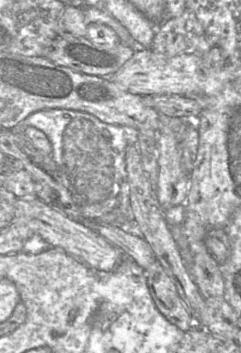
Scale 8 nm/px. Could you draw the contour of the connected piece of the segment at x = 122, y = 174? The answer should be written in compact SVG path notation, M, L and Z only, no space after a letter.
M68 109L37 111L22 122L19 130L28 126L43 131L48 137L60 180L85 220L121 226L133 224L125 161L128 146L125 126L107 124L89 113Z

